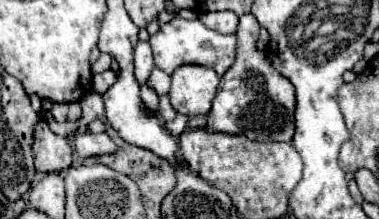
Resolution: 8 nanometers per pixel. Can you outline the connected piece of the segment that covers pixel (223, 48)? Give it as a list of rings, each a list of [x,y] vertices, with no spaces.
[[[176,17],[170,23],[164,23],[162,29],[150,37],[150,45],[154,51],[156,65],[168,73],[172,73],[176,67],[180,67],[180,63],[200,63],[200,65],[212,67],[222,77],[236,61],[238,39],[236,39],[236,35],[222,35],[218,31],[212,31],[212,29],[204,27],[198,19],[188,21],[188,19]]]

